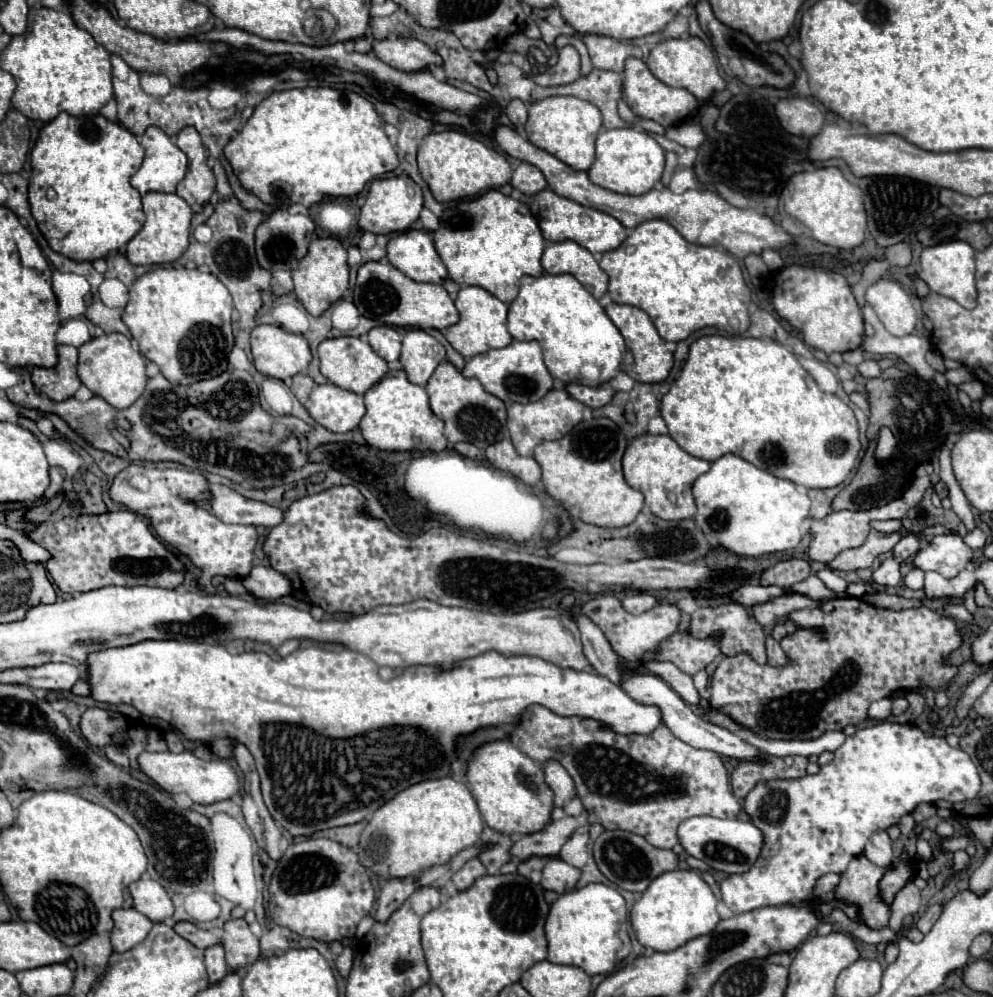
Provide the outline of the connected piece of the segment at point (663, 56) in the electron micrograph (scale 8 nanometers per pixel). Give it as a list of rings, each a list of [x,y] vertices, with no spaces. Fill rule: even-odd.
[[[680,37],[680,39],[664,39],[660,41],[648,57],[648,69],[658,77],[664,79],[670,87],[684,87],[692,91],[700,101],[710,99],[714,93],[722,91],[726,87],[726,81],[720,77],[714,51],[706,47],[706,43],[700,37]]]

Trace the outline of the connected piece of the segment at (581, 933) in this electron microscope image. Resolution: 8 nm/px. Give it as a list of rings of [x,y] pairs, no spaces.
[[[590,883],[582,889],[560,895],[552,905],[546,919],[548,961],[562,965],[576,965],[588,975],[612,973],[632,951],[628,925],[626,925],[624,897],[602,883]]]

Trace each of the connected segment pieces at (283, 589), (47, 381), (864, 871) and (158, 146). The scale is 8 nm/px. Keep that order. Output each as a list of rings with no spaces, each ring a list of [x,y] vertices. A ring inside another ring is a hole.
[[[256,565],[242,583],[254,597],[266,601],[276,601],[290,593],[290,579],[272,567]]]
[[[58,345],[58,363],[52,369],[34,367],[32,383],[36,389],[46,393],[52,401],[66,401],[74,397],[78,387],[82,385],[76,373],[78,349],[68,345]]]
[[[858,855],[840,875],[836,887],[836,899],[858,905],[862,921],[870,929],[882,929],[890,919],[890,907],[880,899],[880,875],[884,875],[882,867],[870,863],[864,855]]]
[[[148,127],[138,141],[146,149],[146,157],[130,183],[140,191],[140,195],[148,191],[174,193],[176,185],[188,171],[186,155],[158,127]]]

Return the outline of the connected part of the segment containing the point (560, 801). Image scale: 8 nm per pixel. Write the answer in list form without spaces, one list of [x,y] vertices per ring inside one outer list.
[[[554,759],[546,761],[542,769],[548,787],[554,791],[554,807],[564,807],[566,803],[570,803],[576,797],[576,787],[570,773]]]

